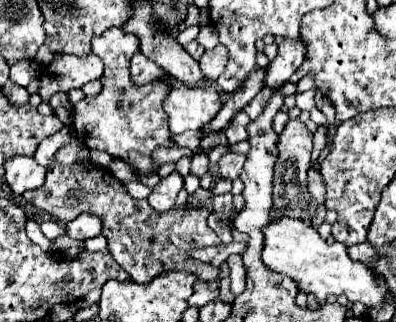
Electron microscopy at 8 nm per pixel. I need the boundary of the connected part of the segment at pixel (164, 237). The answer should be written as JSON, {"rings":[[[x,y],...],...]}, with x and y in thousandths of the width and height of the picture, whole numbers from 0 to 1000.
{"rings":[[[136,506],[121,525],[116,568],[76,599],[56,606],[86,643],[126,661],[157,693],[177,693],[202,661],[232,661],[258,674],[258,730],[273,742],[273,773],[283,798],[308,823],[308,835],[343,879],[379,879],[409,842],[485,842],[515,873],[556,866],[556,835],[535,823],[510,823],[505,811],[470,811],[480,773],[556,761],[556,736],[525,705],[520,674],[530,655],[520,643],[475,649],[475,637],[442,640],[422,661],[389,655],[369,618],[333,618],[318,581],[263,519],[237,506],[187,506],[157,512]]]}

